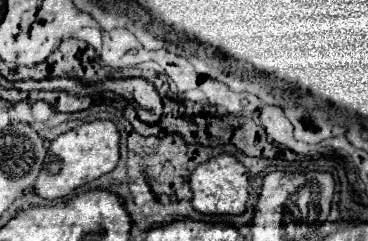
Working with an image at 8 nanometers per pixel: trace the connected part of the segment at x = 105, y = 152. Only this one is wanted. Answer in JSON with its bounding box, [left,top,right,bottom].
[34,121,120,199]

